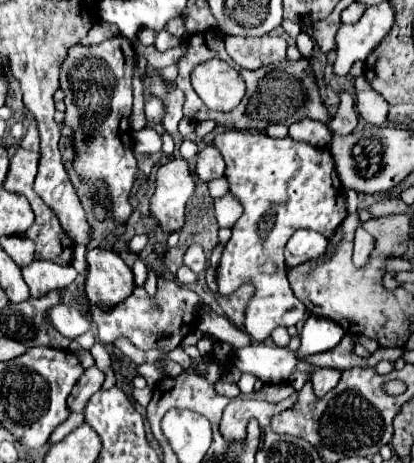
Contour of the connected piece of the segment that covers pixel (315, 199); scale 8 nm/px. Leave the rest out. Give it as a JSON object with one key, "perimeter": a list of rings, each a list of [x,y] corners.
{"perimeter":[[[226,131],[216,135],[214,145],[226,161],[230,191],[244,207],[222,253],[218,291],[230,295],[246,281],[256,285],[256,297],[248,305],[244,329],[254,341],[262,343],[270,337],[272,329],[298,325],[309,316],[288,283],[284,245],[298,229],[312,229],[324,237],[332,237],[348,215],[344,187],[338,179],[332,153],[310,147],[310,143],[298,143],[290,137],[274,139],[264,131],[254,135],[246,131]]]}

